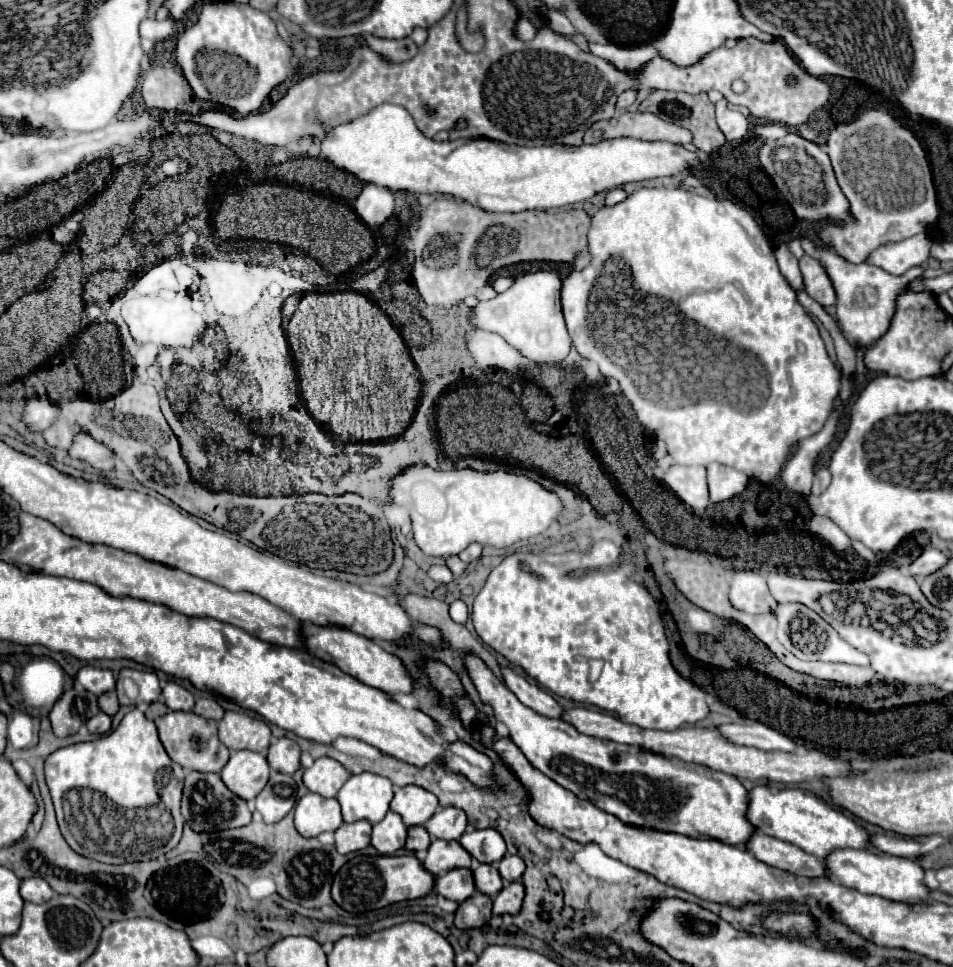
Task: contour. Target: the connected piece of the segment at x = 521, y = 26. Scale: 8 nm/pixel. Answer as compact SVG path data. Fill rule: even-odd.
M521 18L521 20L517 22L517 26L515 26L515 34L517 34L517 38L521 38L521 40L533 40L535 34L537 34L537 28L535 28L529 20Z

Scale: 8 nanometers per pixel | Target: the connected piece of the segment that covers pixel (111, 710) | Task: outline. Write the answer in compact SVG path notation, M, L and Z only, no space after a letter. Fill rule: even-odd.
M105 692L99 696L99 708L107 714L107 716L115 716L115 712L119 710L119 702L117 702L117 694L115 692Z

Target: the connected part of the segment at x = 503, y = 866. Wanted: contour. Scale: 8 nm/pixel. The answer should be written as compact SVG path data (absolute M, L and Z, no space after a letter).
M507 854L501 862L499 862L499 874L503 880L507 882L515 882L523 876L525 872L525 862L519 858L519 856L511 856Z

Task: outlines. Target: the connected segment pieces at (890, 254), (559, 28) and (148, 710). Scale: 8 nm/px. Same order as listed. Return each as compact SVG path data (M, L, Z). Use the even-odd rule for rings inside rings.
M917 234L901 242L889 242L867 256L867 264L879 266L889 274L905 274L909 268L929 260L931 240L927 234Z
M547 10L547 24L549 24L549 28L551 30L555 30L555 32L559 32L559 34L563 34L563 36L571 36L573 34L573 26L571 26L571 22L569 22L569 18L565 16L565 14L561 14L561 12L557 12L557 10Z
M153 702L153 704L145 706L145 716L147 716L149 720L155 720L155 718L163 716L167 710L169 710L169 708L167 708L163 702Z

